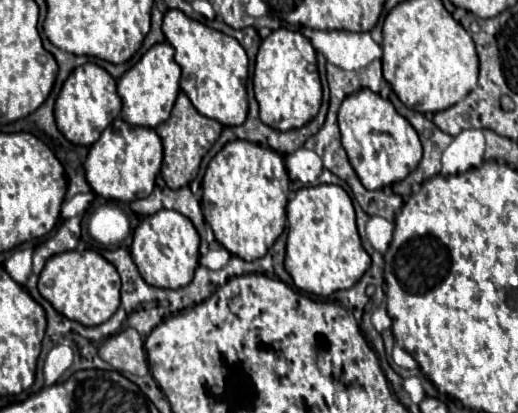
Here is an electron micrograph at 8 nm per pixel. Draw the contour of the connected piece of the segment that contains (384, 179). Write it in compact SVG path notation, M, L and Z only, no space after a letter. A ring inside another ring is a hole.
M371 90L353 92L343 100L339 110L339 128L349 162L367 190L377 190L403 180L417 168L423 156L415 128L411 128L411 124L407 124L407 120L397 114L389 100Z

